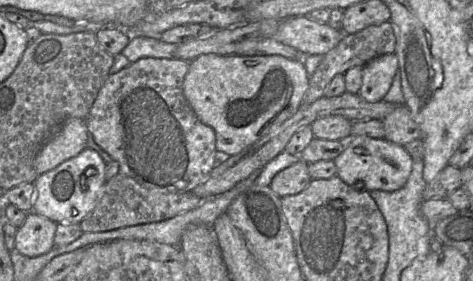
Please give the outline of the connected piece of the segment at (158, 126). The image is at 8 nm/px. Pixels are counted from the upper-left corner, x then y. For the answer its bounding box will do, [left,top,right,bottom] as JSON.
[86,58,217,193]

